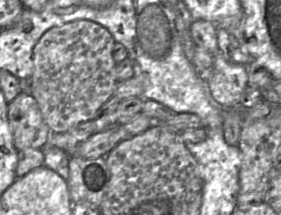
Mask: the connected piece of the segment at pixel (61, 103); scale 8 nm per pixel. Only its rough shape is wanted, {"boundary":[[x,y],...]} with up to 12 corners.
{"boundary":[[84,19],[33,50],[51,133],[91,121],[119,84],[115,42]]}

